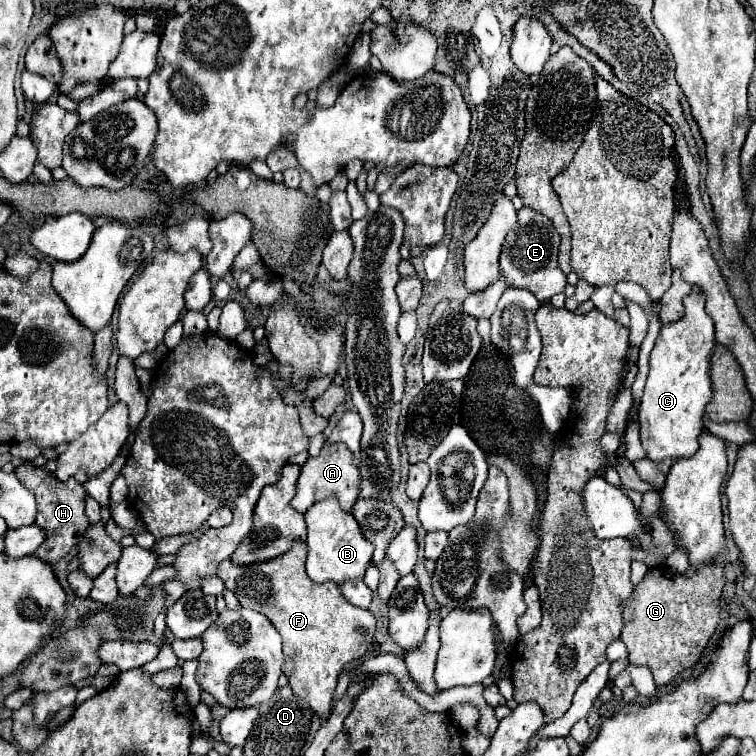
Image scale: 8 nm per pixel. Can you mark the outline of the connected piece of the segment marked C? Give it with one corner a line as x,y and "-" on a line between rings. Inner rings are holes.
689,294
683,306
685,314
681,320
661,326
651,352
651,370
639,406
641,444
647,458
653,462
665,458
677,460
697,452
697,438
703,432
703,412
713,396
709,380
709,356
715,346
713,320
703,310
703,294

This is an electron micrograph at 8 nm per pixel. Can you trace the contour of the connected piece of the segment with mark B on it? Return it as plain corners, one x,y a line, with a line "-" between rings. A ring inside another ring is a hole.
327,498
317,502
305,512
305,522
307,522
307,546
309,546
307,576
313,582
341,584
365,576
365,570
371,564
373,544
365,540
351,512
343,512
335,498

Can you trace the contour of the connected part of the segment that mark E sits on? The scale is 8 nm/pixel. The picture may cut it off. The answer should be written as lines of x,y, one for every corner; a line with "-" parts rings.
523,206
517,212
517,226
507,234
505,246
501,248
499,268
507,286
525,286
535,294
537,300
547,302
551,296
559,294
567,286
567,276
557,266
559,234
553,224
539,212

